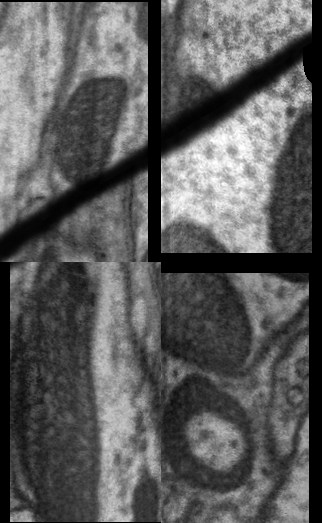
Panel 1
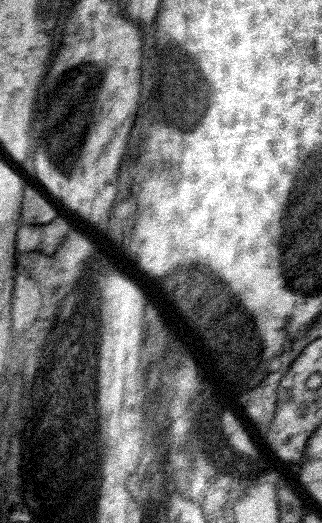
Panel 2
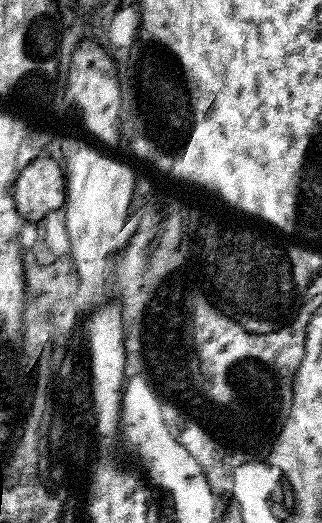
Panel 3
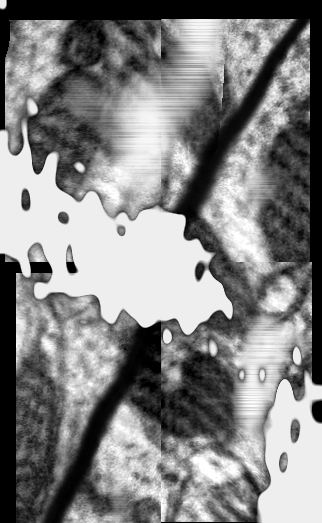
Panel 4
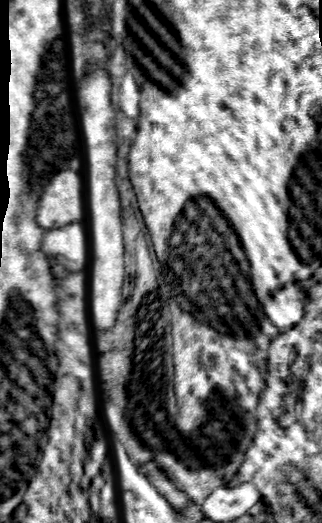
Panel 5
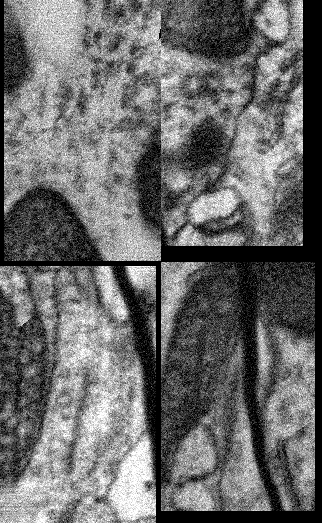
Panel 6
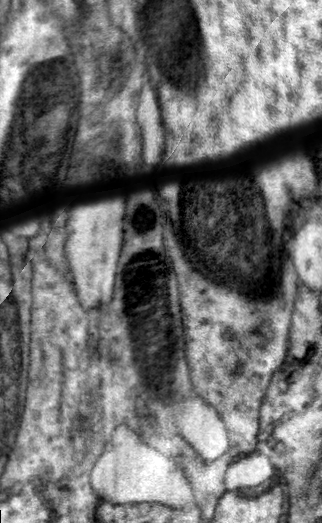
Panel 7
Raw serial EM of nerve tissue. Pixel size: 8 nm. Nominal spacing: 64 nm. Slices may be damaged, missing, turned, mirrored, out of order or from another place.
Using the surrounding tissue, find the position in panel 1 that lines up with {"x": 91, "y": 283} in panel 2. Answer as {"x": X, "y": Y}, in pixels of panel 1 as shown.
{"x": 71, "y": 272}

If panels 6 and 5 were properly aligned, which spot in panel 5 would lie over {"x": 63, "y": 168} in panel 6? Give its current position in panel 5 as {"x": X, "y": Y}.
{"x": 219, "y": 166}

